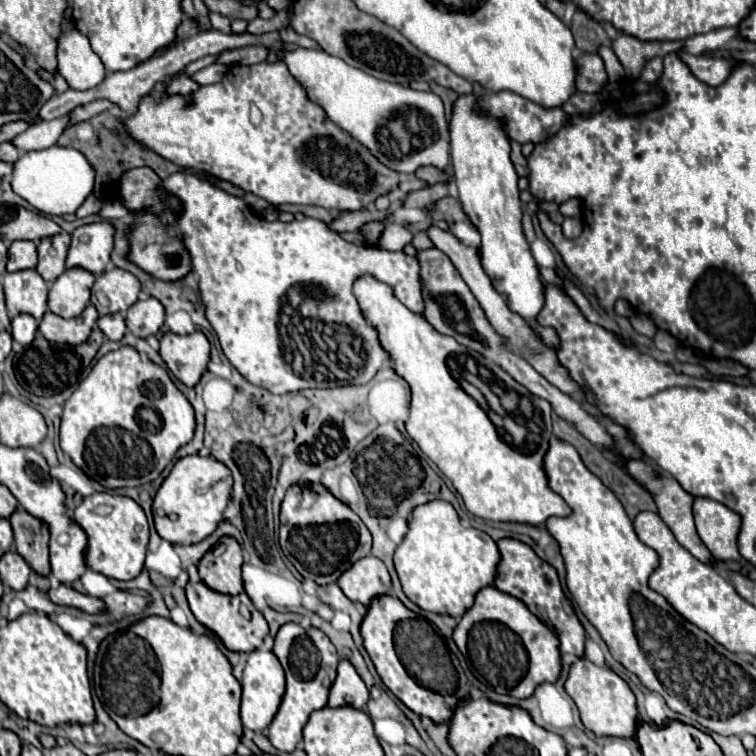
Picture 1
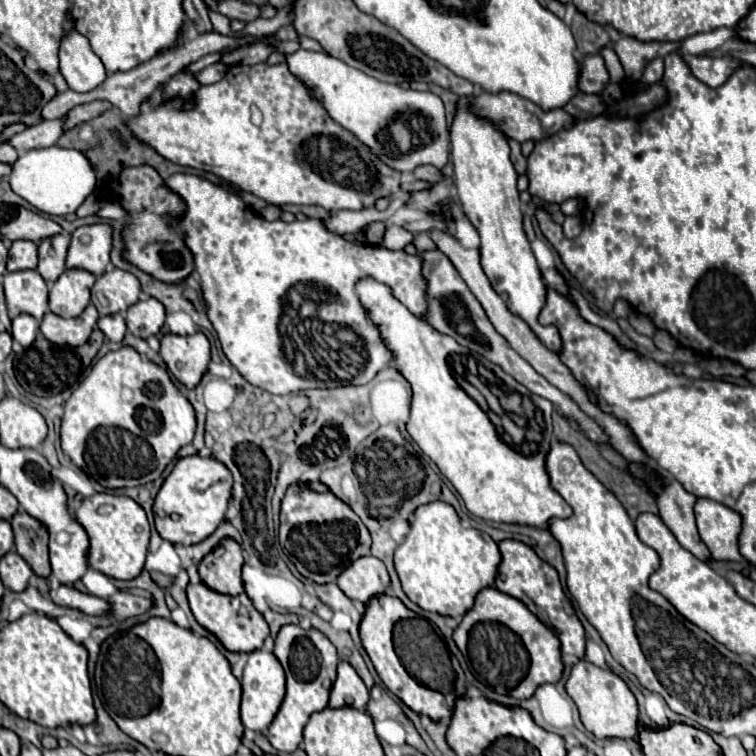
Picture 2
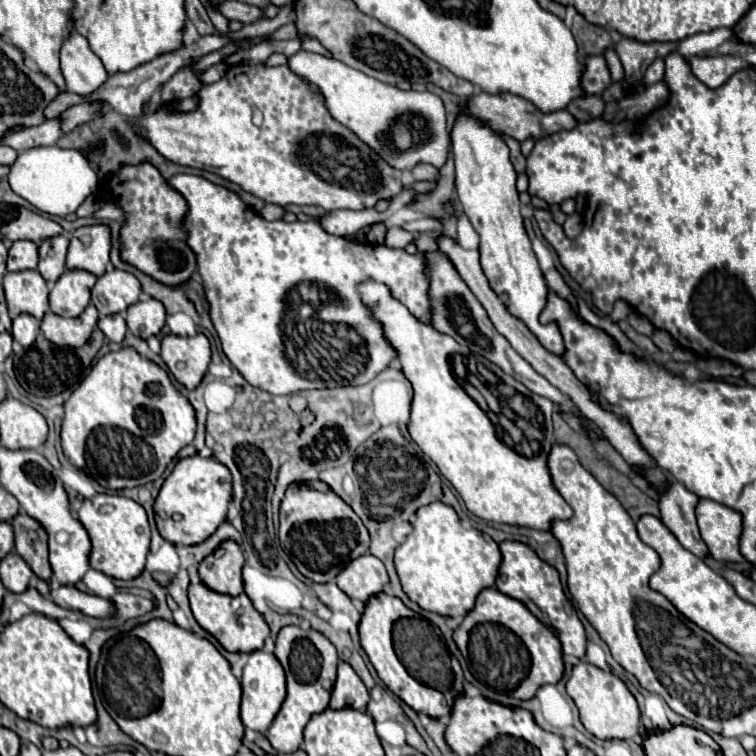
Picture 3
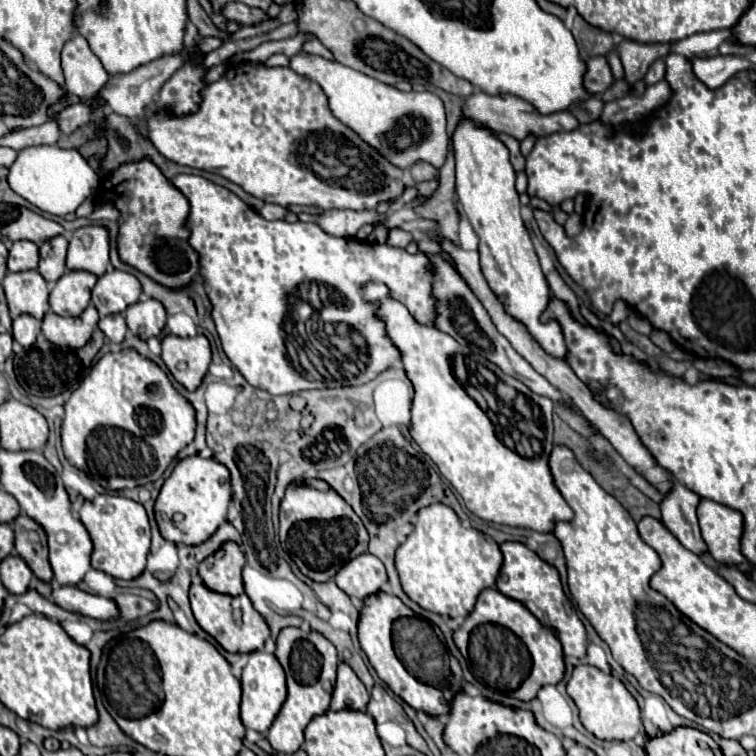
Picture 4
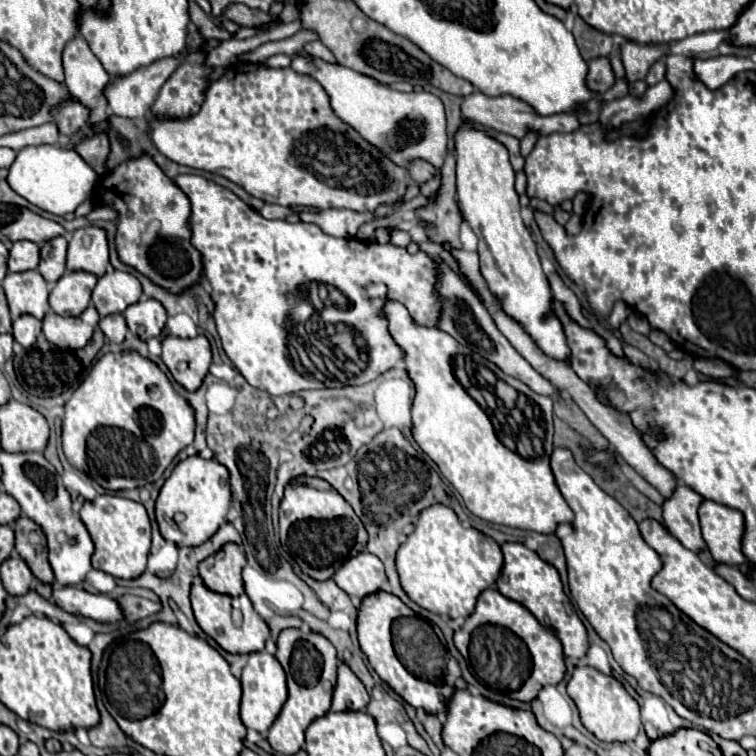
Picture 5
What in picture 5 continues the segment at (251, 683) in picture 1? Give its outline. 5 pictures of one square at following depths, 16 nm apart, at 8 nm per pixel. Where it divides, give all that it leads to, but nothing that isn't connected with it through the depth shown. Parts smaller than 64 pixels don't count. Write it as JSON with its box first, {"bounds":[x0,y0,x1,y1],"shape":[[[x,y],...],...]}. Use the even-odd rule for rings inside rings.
{"bounds":[240,652,288,734],"shape":[[[254,652],[248,656],[248,662],[242,672],[242,704],[240,704],[240,718],[246,728],[252,728],[260,734],[268,732],[272,722],[278,718],[286,698],[288,698],[288,688],[286,688],[286,674],[280,666],[280,662],[268,654],[268,652]]]}

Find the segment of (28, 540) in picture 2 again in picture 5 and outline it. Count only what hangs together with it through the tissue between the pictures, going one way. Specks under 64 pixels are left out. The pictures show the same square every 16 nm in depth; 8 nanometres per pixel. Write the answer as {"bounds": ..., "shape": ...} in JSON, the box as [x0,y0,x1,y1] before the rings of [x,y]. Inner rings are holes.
{"bounds":[14,516,54,584],"shape":[[[20,516],[14,522],[14,532],[16,532],[16,552],[20,554],[20,558],[28,564],[28,568],[40,582],[52,584],[54,572],[48,562],[48,548],[40,528],[36,528],[36,524],[32,524],[32,520],[28,520],[26,516]]]}

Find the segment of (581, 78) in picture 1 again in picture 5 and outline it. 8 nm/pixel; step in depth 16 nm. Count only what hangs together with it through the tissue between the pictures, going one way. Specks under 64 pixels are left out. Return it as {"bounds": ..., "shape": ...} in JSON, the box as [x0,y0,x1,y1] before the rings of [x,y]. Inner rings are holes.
{"bounds":[588,58,614,94],"shape":[[[594,58],[588,64],[588,86],[600,94],[604,94],[614,84],[614,70],[608,58]]]}

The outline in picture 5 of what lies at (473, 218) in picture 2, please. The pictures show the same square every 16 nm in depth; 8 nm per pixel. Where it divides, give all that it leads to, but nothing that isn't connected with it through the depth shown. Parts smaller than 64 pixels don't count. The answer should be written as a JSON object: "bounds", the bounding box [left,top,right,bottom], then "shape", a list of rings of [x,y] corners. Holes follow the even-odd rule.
{"bounds":[456,124,570,366],"shape":[[[462,124],[456,134],[456,176],[458,202],[464,220],[478,236],[480,274],[502,310],[516,320],[532,342],[552,360],[570,366],[570,348],[560,318],[552,312],[552,290],[542,270],[536,242],[520,218],[520,202],[514,190],[514,170],[508,162],[508,150],[486,132],[476,132]]]}

